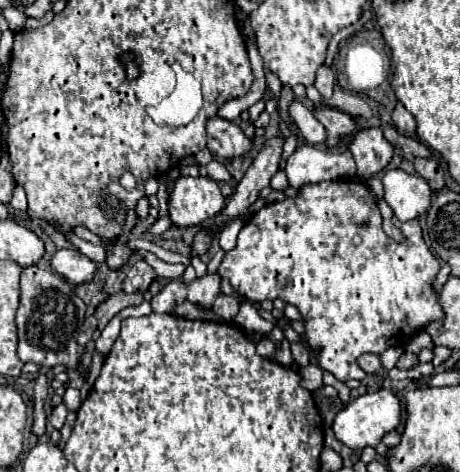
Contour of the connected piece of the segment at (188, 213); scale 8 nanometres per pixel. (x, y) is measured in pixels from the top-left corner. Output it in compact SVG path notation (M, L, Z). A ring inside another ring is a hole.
M179 177L169 199L169 215L175 225L191 227L215 217L223 205L225 197L211 177Z

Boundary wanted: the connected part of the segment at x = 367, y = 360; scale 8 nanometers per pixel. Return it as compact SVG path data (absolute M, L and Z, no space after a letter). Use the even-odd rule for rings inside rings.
M361 355L359 359L357 359L357 363L359 363L359 367L365 371L365 373L377 373L379 369L381 369L381 363L379 363L379 357L377 355Z

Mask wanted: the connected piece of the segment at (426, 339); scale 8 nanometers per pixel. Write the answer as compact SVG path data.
M421 331L421 333L417 333L409 343L407 343L407 351L411 351L411 353L419 353L421 349L433 349L435 347L435 343L433 343L433 339L431 339L431 335L427 333L427 331Z

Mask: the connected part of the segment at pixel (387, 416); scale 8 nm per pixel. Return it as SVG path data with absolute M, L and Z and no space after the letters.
M379 389L375 393L361 395L353 399L333 421L335 437L351 449L377 447L385 433L395 431L401 423L401 401L393 389Z

